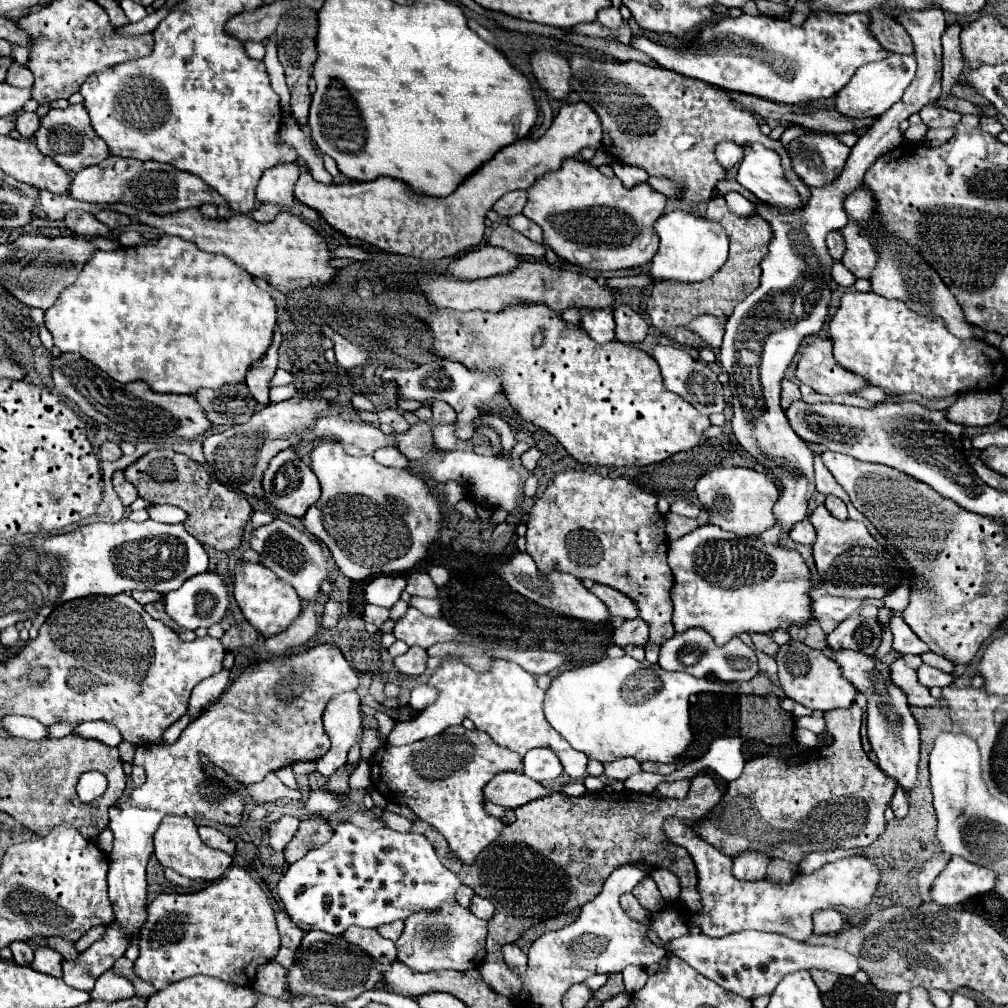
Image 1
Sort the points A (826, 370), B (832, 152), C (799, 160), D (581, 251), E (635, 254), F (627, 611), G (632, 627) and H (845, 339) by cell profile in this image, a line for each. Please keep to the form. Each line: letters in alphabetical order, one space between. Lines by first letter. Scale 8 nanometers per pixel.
A
B C
D E
F
G
H

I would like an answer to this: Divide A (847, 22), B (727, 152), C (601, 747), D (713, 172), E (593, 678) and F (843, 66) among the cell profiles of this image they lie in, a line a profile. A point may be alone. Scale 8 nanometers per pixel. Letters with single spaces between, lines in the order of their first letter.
A F
B
C E
D

